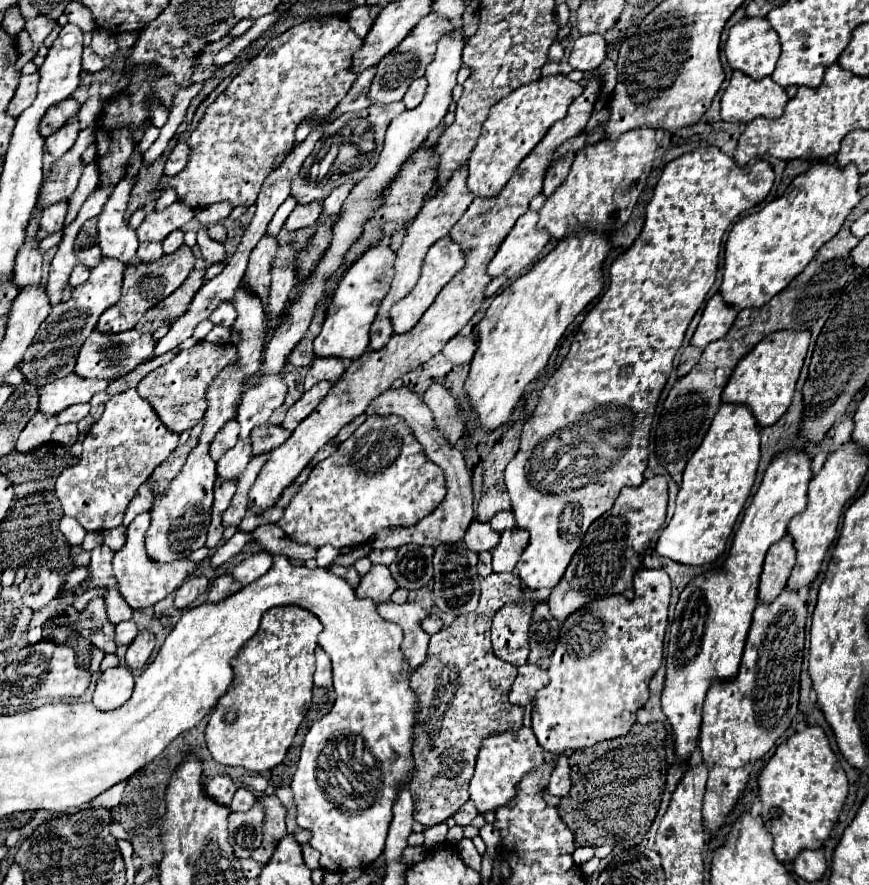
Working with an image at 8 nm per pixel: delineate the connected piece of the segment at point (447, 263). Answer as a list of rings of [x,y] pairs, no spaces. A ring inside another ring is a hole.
[[[440,238],[438,242],[434,242],[426,254],[426,260],[422,264],[422,274],[420,274],[420,280],[418,284],[412,288],[412,292],[400,300],[396,306],[392,306],[390,310],[390,322],[392,322],[392,328],[394,328],[394,334],[406,334],[410,332],[418,320],[422,318],[422,314],[430,308],[430,304],[434,302],[434,298],[438,296],[438,292],[454,278],[454,274],[464,266],[464,254],[460,250],[460,246],[450,238]]]

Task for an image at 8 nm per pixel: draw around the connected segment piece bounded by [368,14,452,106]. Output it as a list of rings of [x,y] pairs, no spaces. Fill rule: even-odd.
[[[428,14],[426,18],[422,18],[412,30],[410,34],[398,44],[398,48],[394,48],[384,60],[380,60],[380,64],[376,66],[376,74],[374,74],[374,80],[370,84],[370,90],[368,90],[368,102],[370,104],[382,104],[382,106],[388,106],[390,102],[396,102],[396,100],[402,100],[404,92],[408,90],[408,86],[412,84],[414,78],[422,76],[426,66],[432,62],[434,58],[434,52],[436,52],[436,42],[440,40],[440,36],[444,32],[452,30],[450,22],[446,18],[440,18],[438,14]]]

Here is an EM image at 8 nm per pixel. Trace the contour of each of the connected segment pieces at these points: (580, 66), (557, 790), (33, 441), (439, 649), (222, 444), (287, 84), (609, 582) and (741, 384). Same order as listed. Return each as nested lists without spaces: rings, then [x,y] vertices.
[[[588,34],[588,36],[580,36],[574,40],[568,62],[574,70],[588,72],[588,70],[598,68],[604,58],[606,58],[604,38],[598,34]]]
[[[564,754],[558,756],[558,760],[556,760],[550,782],[546,786],[546,792],[552,796],[560,796],[560,798],[570,792],[570,766],[568,766],[568,758]]]
[[[36,414],[26,428],[20,432],[20,438],[16,442],[16,450],[18,452],[30,452],[40,448],[42,444],[46,444],[50,440],[50,434],[54,432],[54,428],[58,426],[56,416],[48,416],[48,414]]]
[[[490,574],[482,580],[480,604],[472,614],[460,614],[448,628],[430,638],[428,658],[412,672],[410,686],[420,698],[414,728],[414,772],[408,790],[414,800],[414,820],[430,828],[444,822],[468,800],[468,782],[482,740],[522,728],[524,708],[508,702],[516,666],[494,656],[490,626],[494,614],[510,600],[524,596],[514,574]]]
[[[226,422],[224,428],[216,434],[216,438],[210,444],[210,456],[212,460],[220,460],[220,456],[230,450],[238,442],[238,422]]]
[[[324,16],[322,20],[308,20],[308,22],[302,22],[302,24],[292,26],[292,28],[286,30],[284,34],[272,38],[272,40],[262,48],[262,52],[260,52],[258,56],[254,56],[252,60],[248,60],[248,66],[246,66],[240,74],[236,74],[236,76],[232,78],[232,82],[228,84],[228,88],[206,108],[206,112],[204,112],[202,120],[198,122],[196,130],[192,130],[192,134],[190,134],[188,140],[186,140],[186,144],[188,144],[188,148],[190,148],[188,164],[186,164],[184,170],[178,172],[176,176],[166,176],[166,174],[164,174],[164,176],[160,178],[160,188],[158,188],[156,192],[162,194],[164,190],[172,188],[172,190],[176,192],[178,200],[184,202],[184,204],[186,204],[188,208],[192,208],[192,210],[200,210],[200,208],[206,208],[206,206],[216,204],[216,202],[230,202],[234,208],[236,208],[236,206],[248,206],[248,208],[250,208],[250,206],[256,202],[256,196],[258,196],[258,192],[260,192],[260,186],[262,186],[264,178],[274,170],[274,160],[276,160],[280,154],[288,154],[288,152],[292,150],[292,146],[294,146],[294,130],[296,130],[296,126],[300,124],[300,120],[306,118],[306,116],[310,116],[310,114],[318,116],[318,120],[324,120],[324,118],[330,114],[330,110],[332,110],[332,108],[344,98],[344,94],[350,90],[350,86],[352,86],[354,80],[356,80],[356,76],[350,72],[350,64],[352,64],[350,60],[352,60],[352,56],[360,50],[360,46],[362,46],[362,40],[360,40],[360,38],[356,40],[356,34],[350,30],[348,22],[346,22],[344,18],[340,18],[340,16]]]
[[[664,476],[646,478],[640,488],[624,488],[608,514],[602,514],[586,532],[580,550],[576,550],[564,578],[548,596],[550,614],[564,622],[568,614],[576,612],[594,598],[608,594],[624,594],[632,598],[632,576],[642,566],[644,550],[652,536],[662,528],[666,520],[668,484]]]
[[[778,330],[768,334],[736,364],[732,378],[728,380],[722,392],[722,400],[748,404],[760,426],[772,426],[788,410],[792,402],[794,386],[808,352],[808,344],[810,344],[810,330],[800,330],[800,332]]]

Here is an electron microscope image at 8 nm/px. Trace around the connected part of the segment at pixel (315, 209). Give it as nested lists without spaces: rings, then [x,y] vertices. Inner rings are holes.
[[[318,202],[314,204],[308,204],[308,206],[296,206],[292,210],[292,214],[288,216],[288,220],[284,222],[284,228],[288,232],[294,232],[294,230],[300,230],[300,228],[308,228],[308,226],[314,226],[318,222],[318,216],[320,216],[320,210],[322,206]]]

